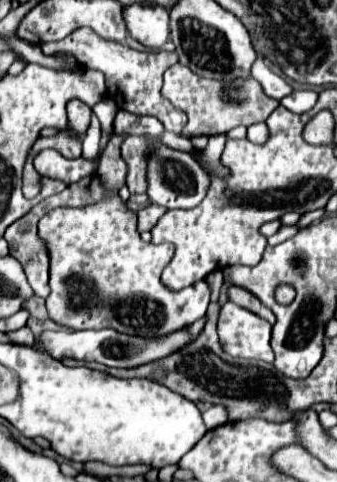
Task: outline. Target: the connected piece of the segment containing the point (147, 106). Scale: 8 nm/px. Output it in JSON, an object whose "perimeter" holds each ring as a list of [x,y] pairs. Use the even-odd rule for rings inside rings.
{"perimeter":[[[82,27],[78,31],[74,31],[74,35],[68,35],[62,41],[56,43],[44,43],[42,51],[46,55],[54,55],[54,53],[68,53],[74,55],[76,61],[84,67],[84,69],[96,69],[102,71],[106,77],[106,87],[114,87],[116,89],[116,103],[120,109],[130,111],[134,115],[154,115],[162,121],[166,131],[176,133],[176,129],[182,129],[186,125],[186,113],[172,107],[170,101],[166,101],[160,95],[160,87],[162,87],[162,75],[164,71],[174,65],[178,61],[176,53],[166,53],[166,51],[158,51],[158,53],[140,53],[130,49],[128,45],[120,45],[120,43],[106,43],[104,39],[100,39],[98,35],[94,35],[94,31],[90,31],[88,27]]]}

